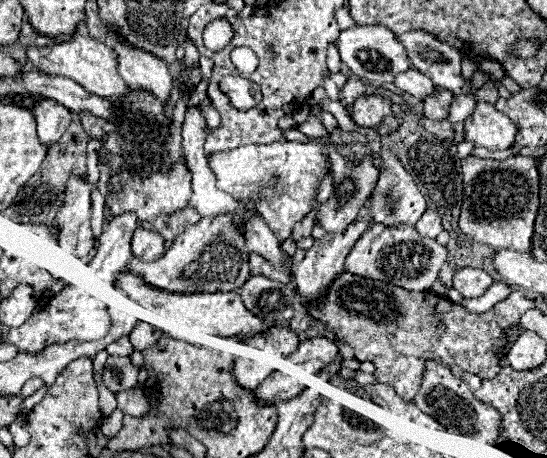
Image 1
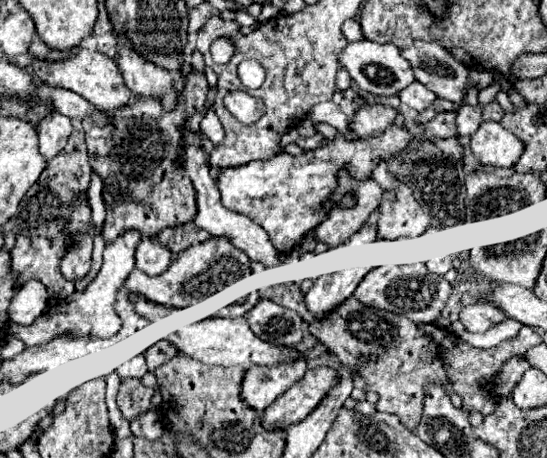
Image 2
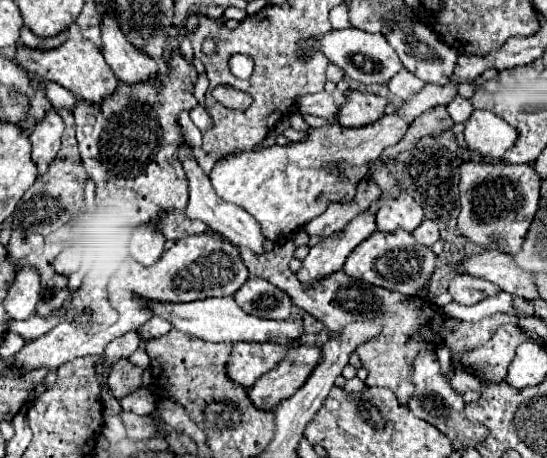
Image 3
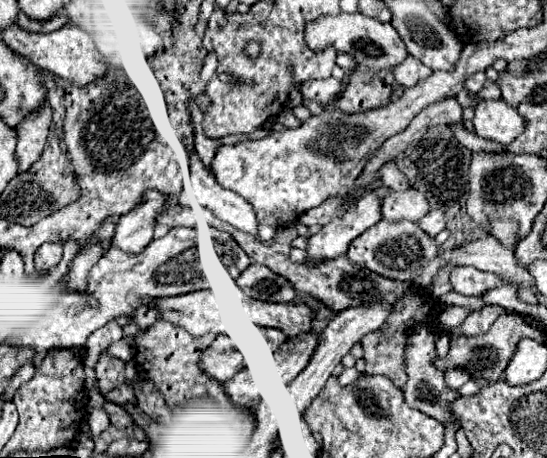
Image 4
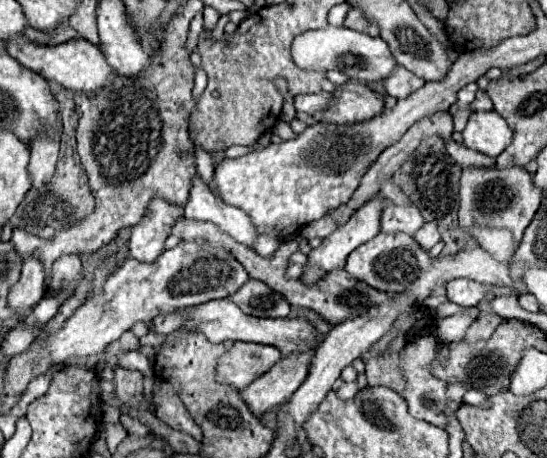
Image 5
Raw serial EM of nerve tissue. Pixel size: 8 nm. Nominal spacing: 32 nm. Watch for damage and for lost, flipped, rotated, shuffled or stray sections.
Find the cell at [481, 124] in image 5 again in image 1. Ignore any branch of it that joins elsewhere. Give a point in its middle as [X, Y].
[488, 128]

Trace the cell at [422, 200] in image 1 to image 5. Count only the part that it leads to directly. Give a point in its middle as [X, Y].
[396, 219]

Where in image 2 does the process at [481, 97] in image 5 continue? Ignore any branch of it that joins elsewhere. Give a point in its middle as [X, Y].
[494, 112]

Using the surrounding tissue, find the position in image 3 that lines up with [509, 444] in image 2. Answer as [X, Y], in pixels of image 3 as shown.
[504, 419]

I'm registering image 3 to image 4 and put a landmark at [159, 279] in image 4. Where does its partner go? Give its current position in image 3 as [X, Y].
[174, 288]

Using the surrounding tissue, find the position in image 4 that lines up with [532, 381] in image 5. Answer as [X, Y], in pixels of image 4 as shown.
[529, 374]

